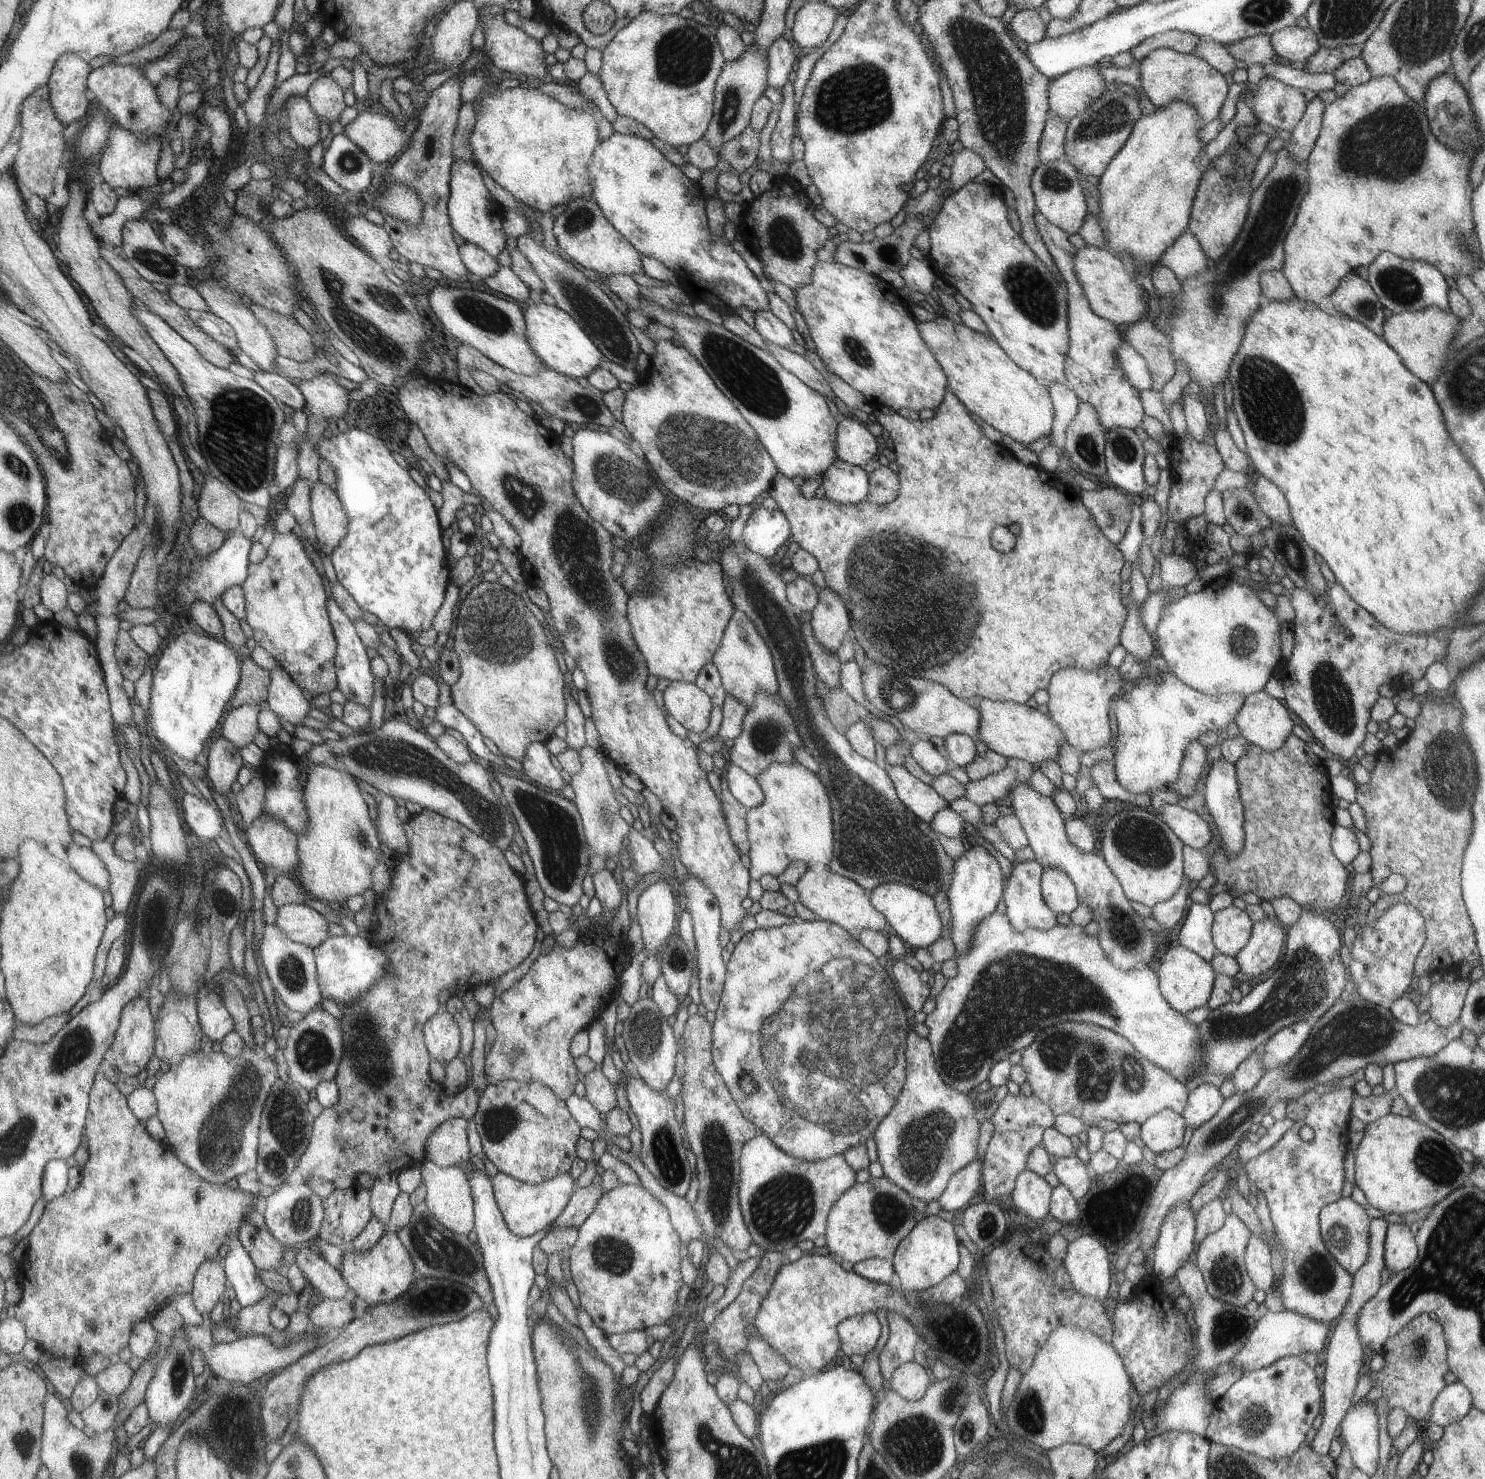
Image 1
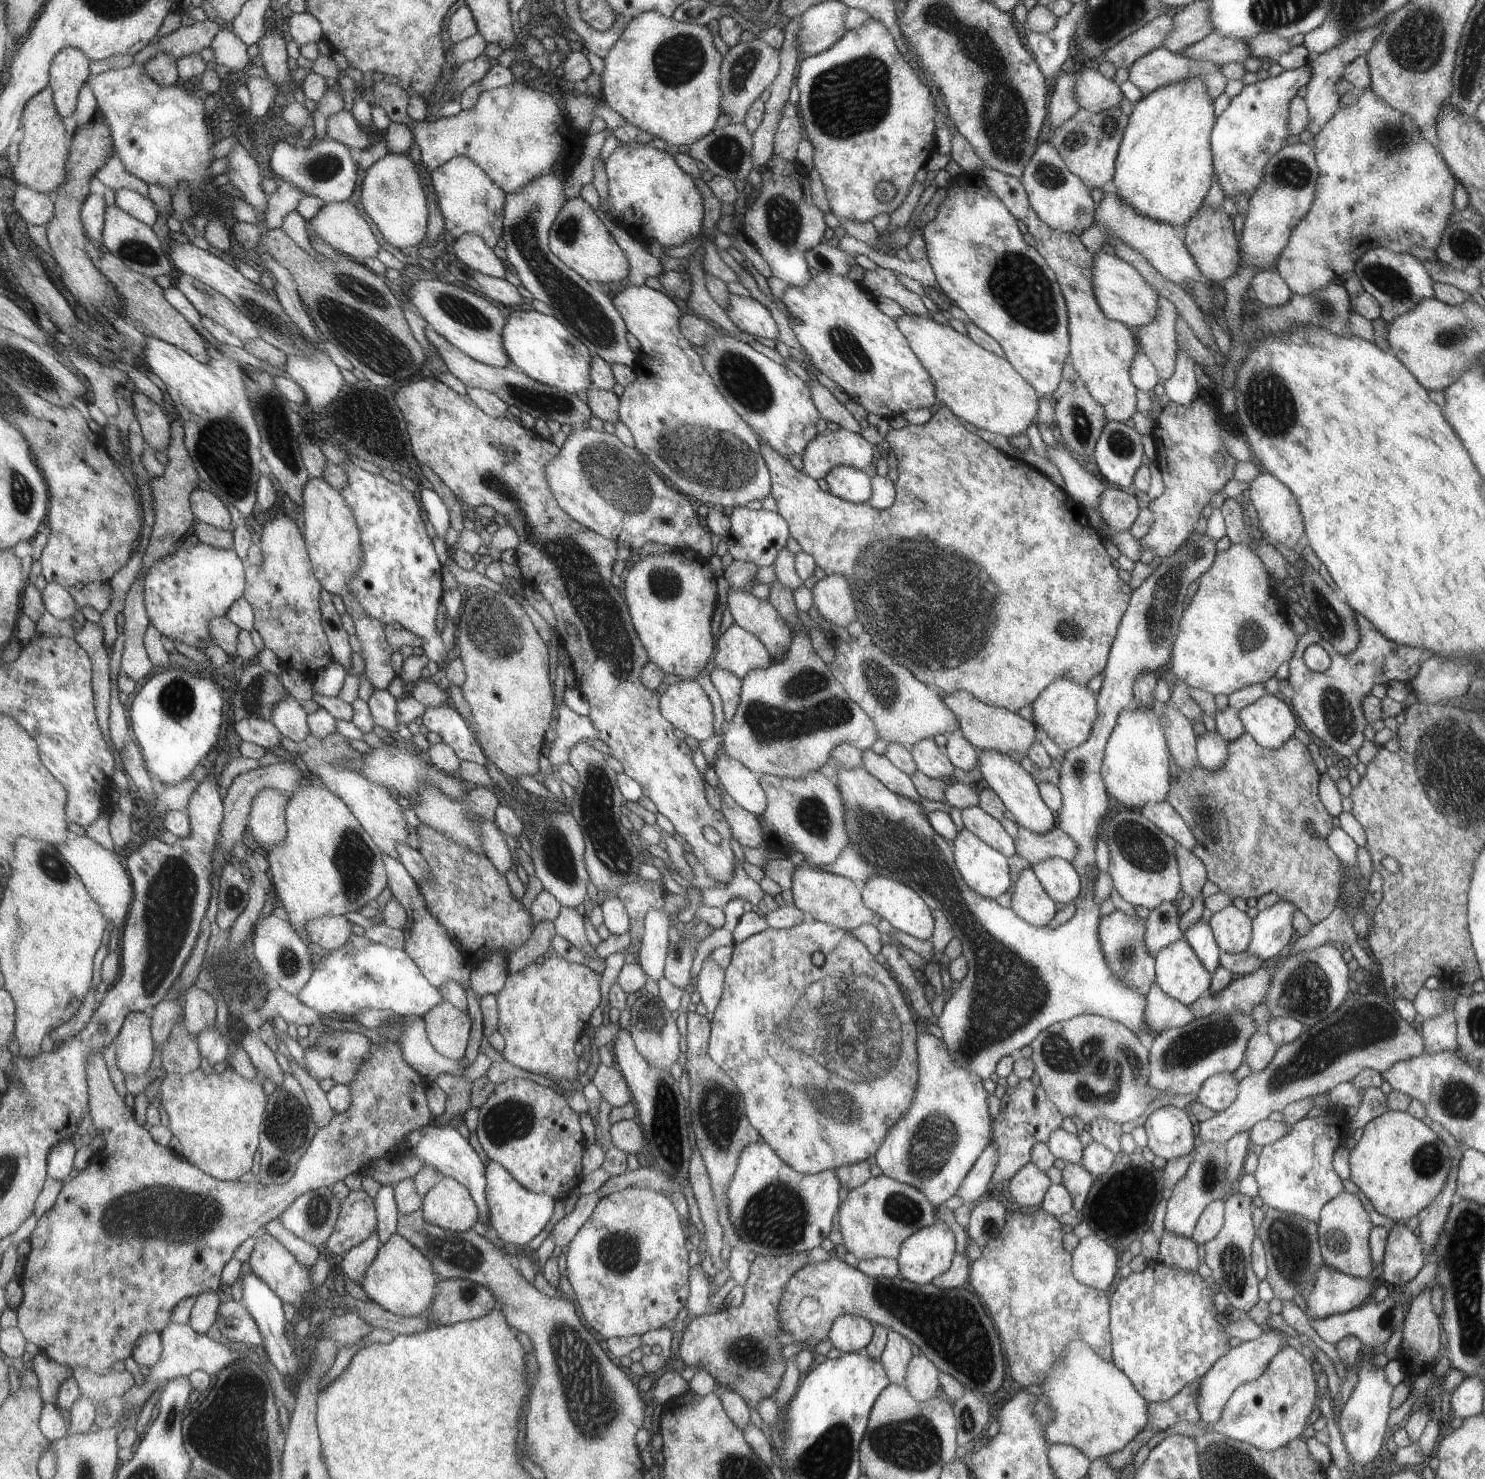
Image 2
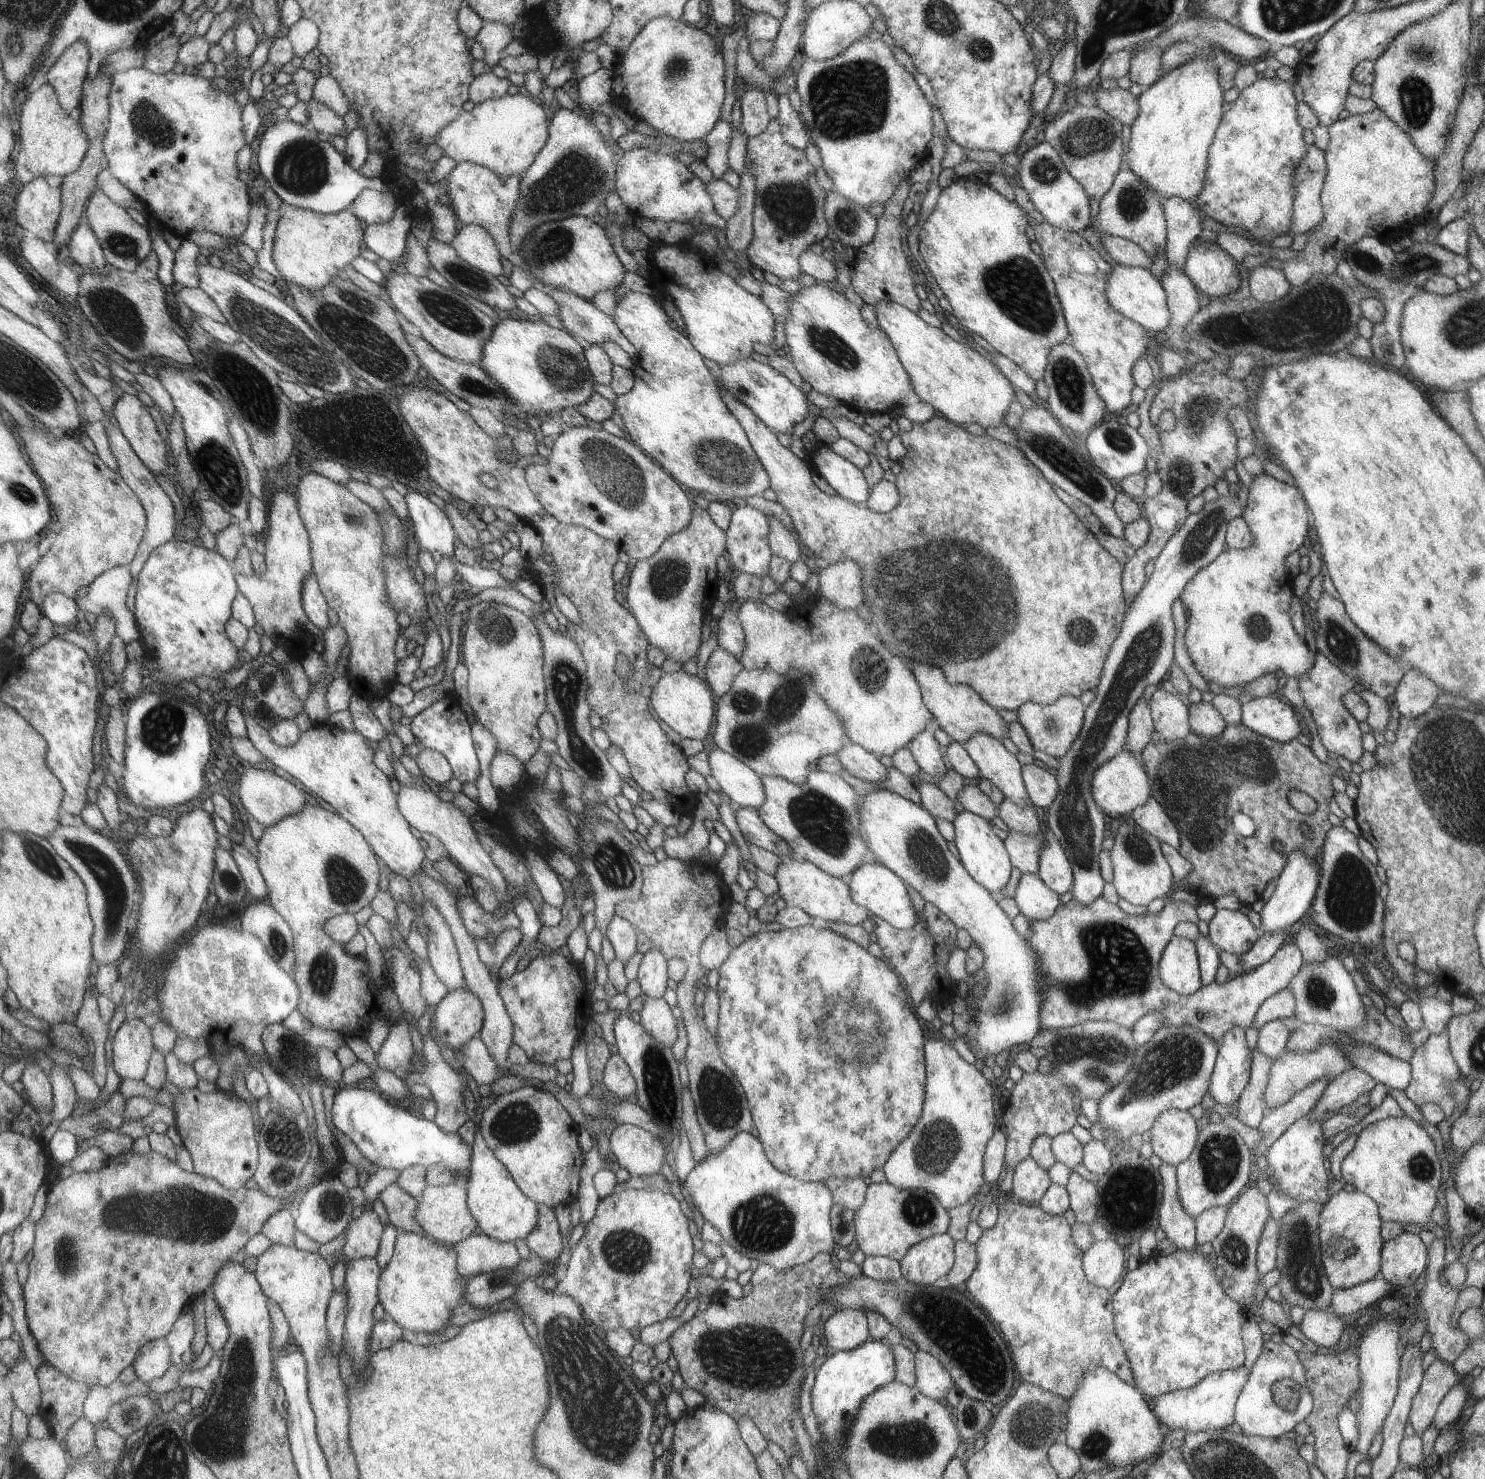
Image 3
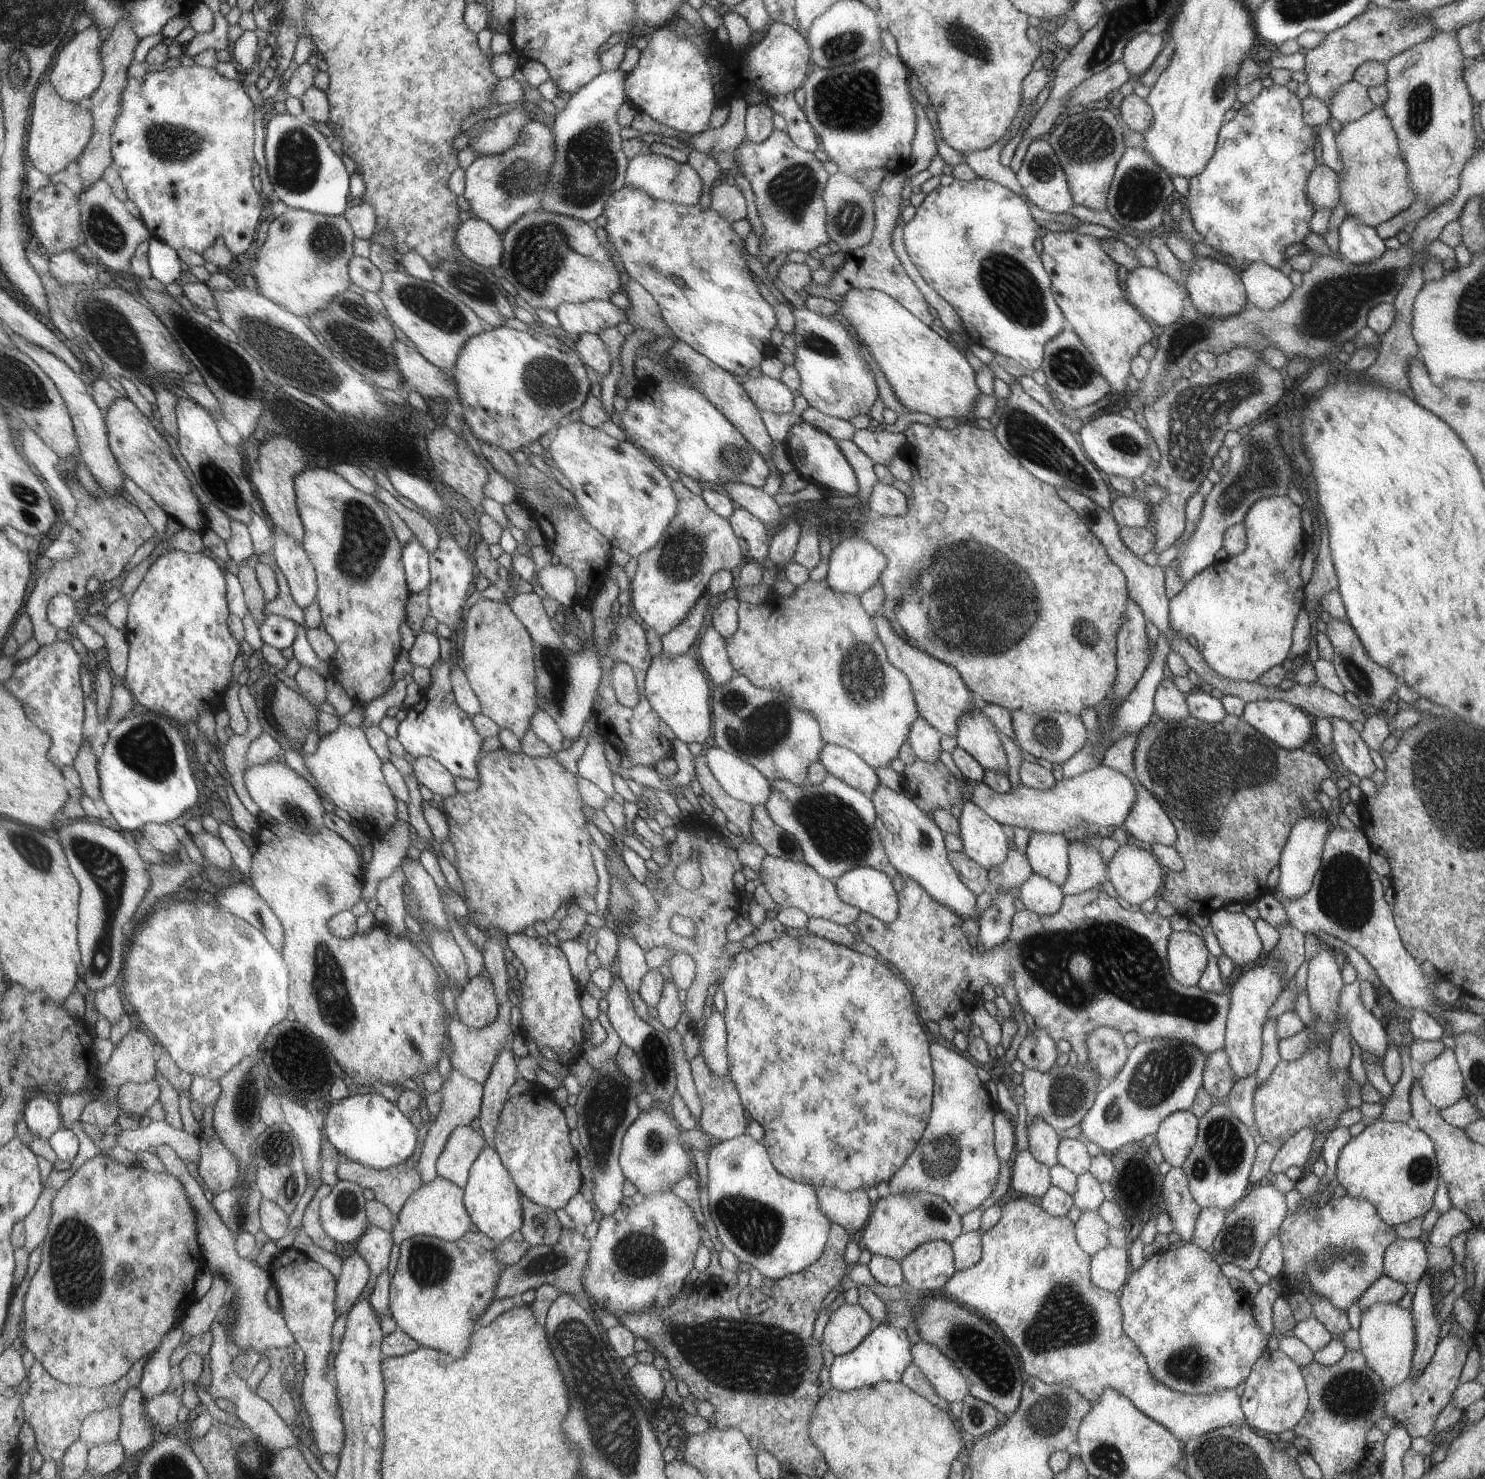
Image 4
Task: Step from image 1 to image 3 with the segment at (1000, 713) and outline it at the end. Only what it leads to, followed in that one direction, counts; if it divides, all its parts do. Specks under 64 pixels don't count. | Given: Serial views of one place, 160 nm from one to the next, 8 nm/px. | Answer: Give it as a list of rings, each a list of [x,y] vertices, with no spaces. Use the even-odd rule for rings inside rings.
[[[913,659],[903,660],[903,662],[914,673],[919,688],[921,688],[922,700],[928,710],[932,712],[938,728],[943,730],[951,740],[963,744],[978,732],[999,740],[1006,736],[1009,724],[1007,726],[1003,724],[997,710],[988,705],[969,685],[949,682],[939,667],[921,664]]]

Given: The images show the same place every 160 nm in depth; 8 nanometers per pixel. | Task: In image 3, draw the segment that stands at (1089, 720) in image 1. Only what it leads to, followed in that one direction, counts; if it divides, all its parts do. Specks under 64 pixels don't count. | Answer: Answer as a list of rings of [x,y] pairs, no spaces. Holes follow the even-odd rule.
[[[1069,695],[1060,696],[1053,704],[1038,705],[1026,702],[1016,708],[1019,724],[1025,729],[1034,750],[1045,752],[1058,759],[1066,754],[1082,728],[1085,716],[1085,706],[1077,697]]]

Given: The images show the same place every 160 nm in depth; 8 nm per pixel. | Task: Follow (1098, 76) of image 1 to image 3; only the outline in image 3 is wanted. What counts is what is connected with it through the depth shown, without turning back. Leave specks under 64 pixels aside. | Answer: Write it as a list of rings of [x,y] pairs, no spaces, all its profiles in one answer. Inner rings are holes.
[[[1098,84],[1090,88],[1096,100],[1096,107],[1103,109],[1121,124],[1134,122],[1138,115],[1138,99],[1132,96],[1127,89],[1116,87],[1111,91],[1102,89]]]

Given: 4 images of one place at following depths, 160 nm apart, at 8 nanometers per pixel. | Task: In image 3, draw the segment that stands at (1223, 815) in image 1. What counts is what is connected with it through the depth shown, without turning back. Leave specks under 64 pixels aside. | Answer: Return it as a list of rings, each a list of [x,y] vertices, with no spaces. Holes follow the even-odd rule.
[[[1206,701],[1191,703],[1188,706],[1190,731],[1203,738],[1213,738],[1220,735],[1226,727],[1226,722],[1215,707]]]

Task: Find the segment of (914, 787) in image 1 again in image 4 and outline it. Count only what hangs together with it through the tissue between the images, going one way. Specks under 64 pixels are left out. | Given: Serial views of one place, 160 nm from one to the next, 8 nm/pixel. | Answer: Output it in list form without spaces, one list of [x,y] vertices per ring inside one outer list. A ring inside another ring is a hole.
[[[825,744],[818,760],[829,775],[837,777],[851,788],[870,793],[877,787],[875,769],[871,768],[857,753],[842,746]]]

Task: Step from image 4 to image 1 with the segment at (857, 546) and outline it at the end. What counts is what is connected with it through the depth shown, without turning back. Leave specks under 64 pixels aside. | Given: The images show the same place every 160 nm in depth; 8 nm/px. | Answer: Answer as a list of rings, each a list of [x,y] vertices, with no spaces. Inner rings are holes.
[[[830,588],[818,592],[816,605],[810,610],[810,622],[814,639],[832,653],[839,648],[845,632],[850,627],[850,615],[842,597]]]

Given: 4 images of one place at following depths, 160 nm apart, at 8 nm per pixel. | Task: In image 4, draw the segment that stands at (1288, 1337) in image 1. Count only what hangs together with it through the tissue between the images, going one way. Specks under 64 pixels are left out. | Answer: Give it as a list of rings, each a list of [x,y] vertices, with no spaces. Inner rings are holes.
[[[1023,1197],[1009,1200],[1006,1204],[1001,1206],[1002,1214],[998,1223],[989,1230],[981,1233],[982,1241],[982,1256],[973,1267],[955,1271],[950,1276],[949,1280],[939,1289],[938,1293],[953,1302],[973,1310],[973,1312],[983,1316],[984,1319],[991,1320],[993,1324],[999,1326],[999,1330],[1003,1332],[1003,1336],[1007,1336],[1007,1340],[1011,1340],[1011,1344],[1015,1344],[1015,1348],[1019,1351],[1019,1360],[1022,1361],[1023,1372],[1029,1377],[1035,1377],[1042,1380],[1044,1383],[1060,1384],[1075,1389],[1081,1396],[1093,1403],[1101,1395],[1104,1388],[1112,1388],[1117,1392],[1125,1395],[1129,1400],[1138,1408],[1143,1414],[1147,1415],[1151,1420],[1163,1425],[1169,1432],[1174,1433],[1176,1437],[1183,1443],[1189,1439],[1196,1439],[1198,1436],[1207,1434],[1207,1432],[1216,1429],[1217,1427],[1224,1427],[1227,1425],[1241,1425],[1245,1424],[1245,1417],[1241,1409],[1241,1400],[1235,1395],[1234,1389],[1216,1389],[1210,1393],[1203,1393],[1200,1395],[1185,1394],[1170,1389],[1167,1385],[1161,1384],[1149,1372],[1149,1366],[1146,1364],[1146,1357],[1144,1357],[1138,1345],[1134,1343],[1123,1332],[1122,1329],[1122,1309],[1118,1301],[1119,1294],[1111,1291],[1100,1289],[1090,1279],[1090,1256],[1078,1244],[1077,1237],[1074,1235],[1074,1223],[1069,1220],[1065,1215],[1051,1216],[1046,1209],[1041,1208],[1040,1205],[1031,1204]],[[1035,1326],[1037,1326],[1037,1336],[1039,1336],[1039,1352],[1035,1354]]]

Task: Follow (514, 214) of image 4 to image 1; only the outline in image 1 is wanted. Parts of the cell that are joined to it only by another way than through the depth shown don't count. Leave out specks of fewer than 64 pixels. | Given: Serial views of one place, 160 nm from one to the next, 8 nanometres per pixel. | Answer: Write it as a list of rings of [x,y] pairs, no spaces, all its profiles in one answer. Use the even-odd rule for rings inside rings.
[[[454,160],[448,207],[453,228],[465,238],[467,243],[478,244],[494,257],[501,252],[507,242],[504,224],[508,210],[493,196],[483,180],[479,165],[474,161]]]

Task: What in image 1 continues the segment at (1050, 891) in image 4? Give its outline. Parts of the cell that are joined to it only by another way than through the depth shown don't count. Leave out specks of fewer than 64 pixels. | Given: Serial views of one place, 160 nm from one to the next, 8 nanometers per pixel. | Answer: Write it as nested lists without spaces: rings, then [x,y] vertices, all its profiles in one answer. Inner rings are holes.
[[[1026,861],[1010,870],[1003,891],[1004,913],[1015,930],[1033,927],[1049,930],[1055,926],[1055,913],[1046,905],[1041,891],[1042,865]]]

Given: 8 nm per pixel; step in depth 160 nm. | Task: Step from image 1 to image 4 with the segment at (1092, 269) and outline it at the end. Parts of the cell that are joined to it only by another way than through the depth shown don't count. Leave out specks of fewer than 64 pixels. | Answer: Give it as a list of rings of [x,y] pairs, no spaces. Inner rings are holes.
[[[1143,265],[1134,268],[1127,274],[1124,292],[1131,306],[1138,309],[1143,314],[1143,318],[1147,317],[1149,322],[1152,321],[1157,326],[1162,327],[1169,326],[1182,315],[1188,296],[1183,284],[1176,283],[1175,280],[1163,274],[1157,267],[1144,267]]]

